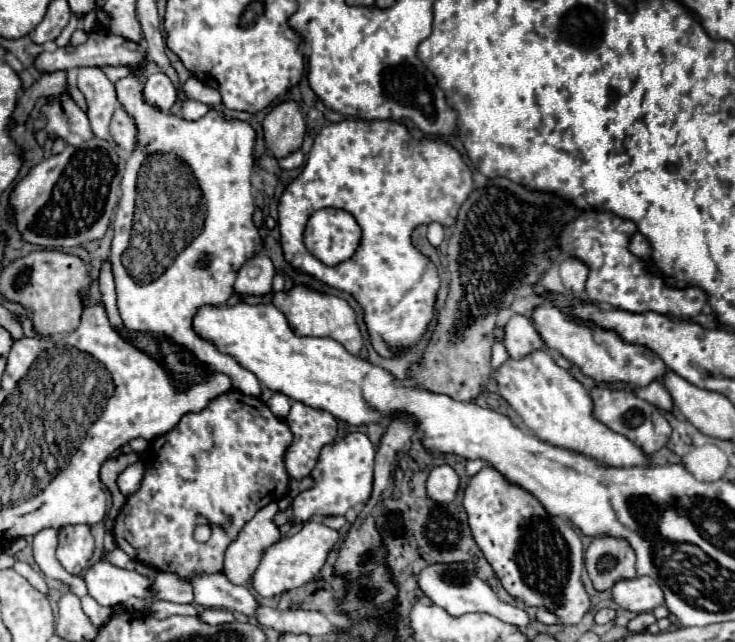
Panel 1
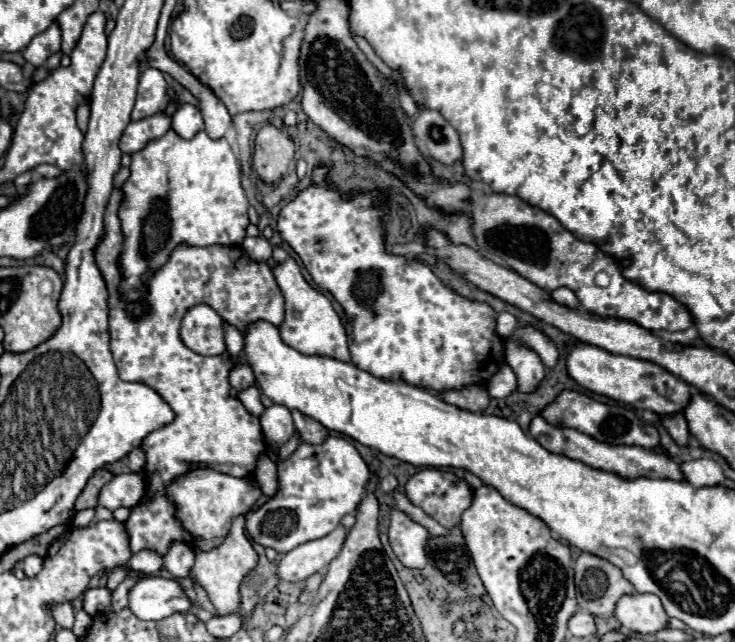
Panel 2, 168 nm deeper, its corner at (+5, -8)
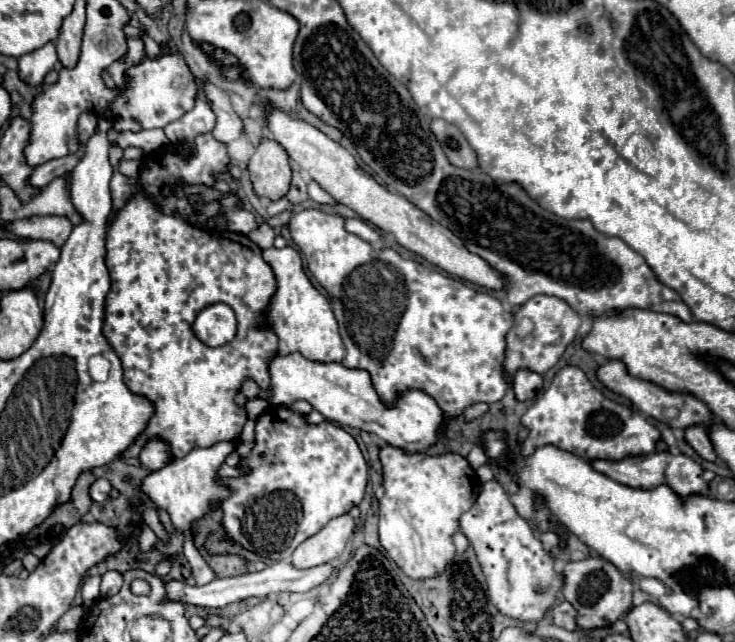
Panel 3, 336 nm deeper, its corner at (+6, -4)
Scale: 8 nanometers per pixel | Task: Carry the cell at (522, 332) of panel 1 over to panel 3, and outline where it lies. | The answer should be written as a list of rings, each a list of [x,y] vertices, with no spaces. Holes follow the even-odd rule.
[[[519,369],[513,375],[513,389],[515,389],[515,395],[517,395],[519,401],[533,399],[539,393],[541,387],[543,387],[543,377],[539,373],[533,373],[533,371],[527,371],[527,369]]]

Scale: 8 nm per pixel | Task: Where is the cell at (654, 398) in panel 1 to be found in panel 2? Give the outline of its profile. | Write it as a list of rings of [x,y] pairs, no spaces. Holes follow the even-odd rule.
[[[672,415],[672,417],[662,417],[664,427],[668,429],[668,433],[672,435],[672,439],[678,445],[688,445],[690,439],[690,431],[688,431],[688,421],[684,419],[684,415]]]

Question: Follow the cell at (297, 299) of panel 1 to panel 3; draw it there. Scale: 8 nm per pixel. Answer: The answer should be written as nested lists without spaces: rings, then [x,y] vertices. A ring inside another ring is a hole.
[[[271,247],[263,251],[263,259],[271,265],[277,277],[277,293],[269,307],[269,323],[271,323],[271,329],[279,337],[279,353],[285,355],[285,353],[299,351],[303,357],[311,361],[341,363],[345,355],[345,347],[337,329],[337,319],[333,315],[331,303],[311,285],[309,277],[303,271],[303,263],[297,249]]]

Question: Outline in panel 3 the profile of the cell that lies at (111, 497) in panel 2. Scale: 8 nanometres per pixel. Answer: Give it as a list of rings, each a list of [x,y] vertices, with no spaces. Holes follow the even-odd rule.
[[[97,479],[97,481],[91,485],[89,493],[91,493],[91,499],[93,499],[93,501],[103,503],[105,499],[109,499],[111,489],[113,489],[113,487],[111,487],[111,483],[109,483],[107,479]]]

